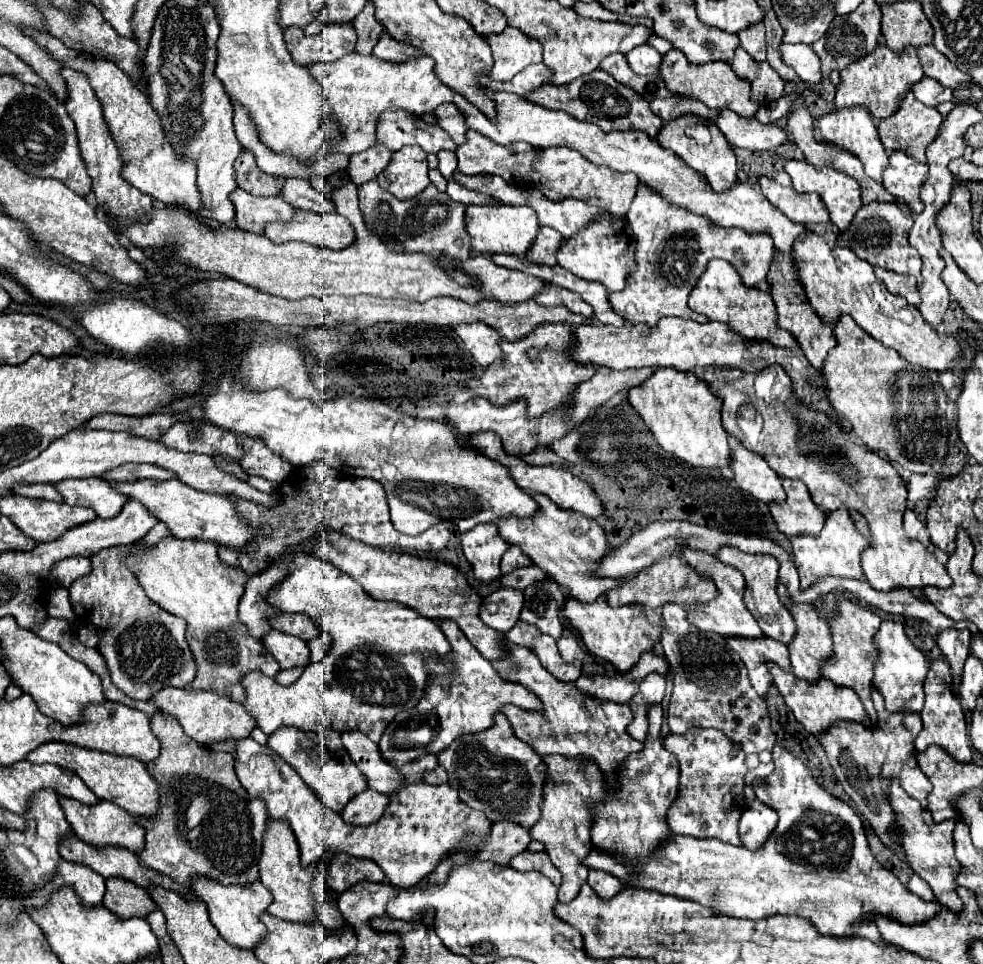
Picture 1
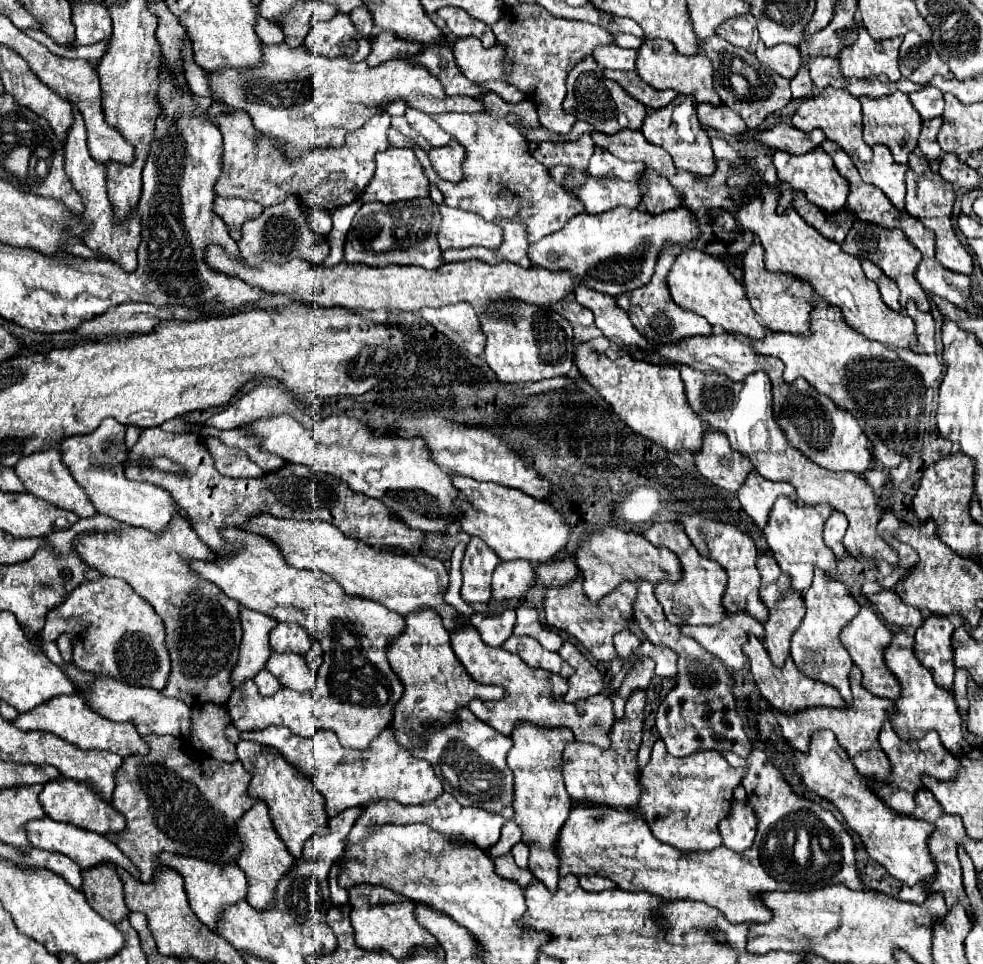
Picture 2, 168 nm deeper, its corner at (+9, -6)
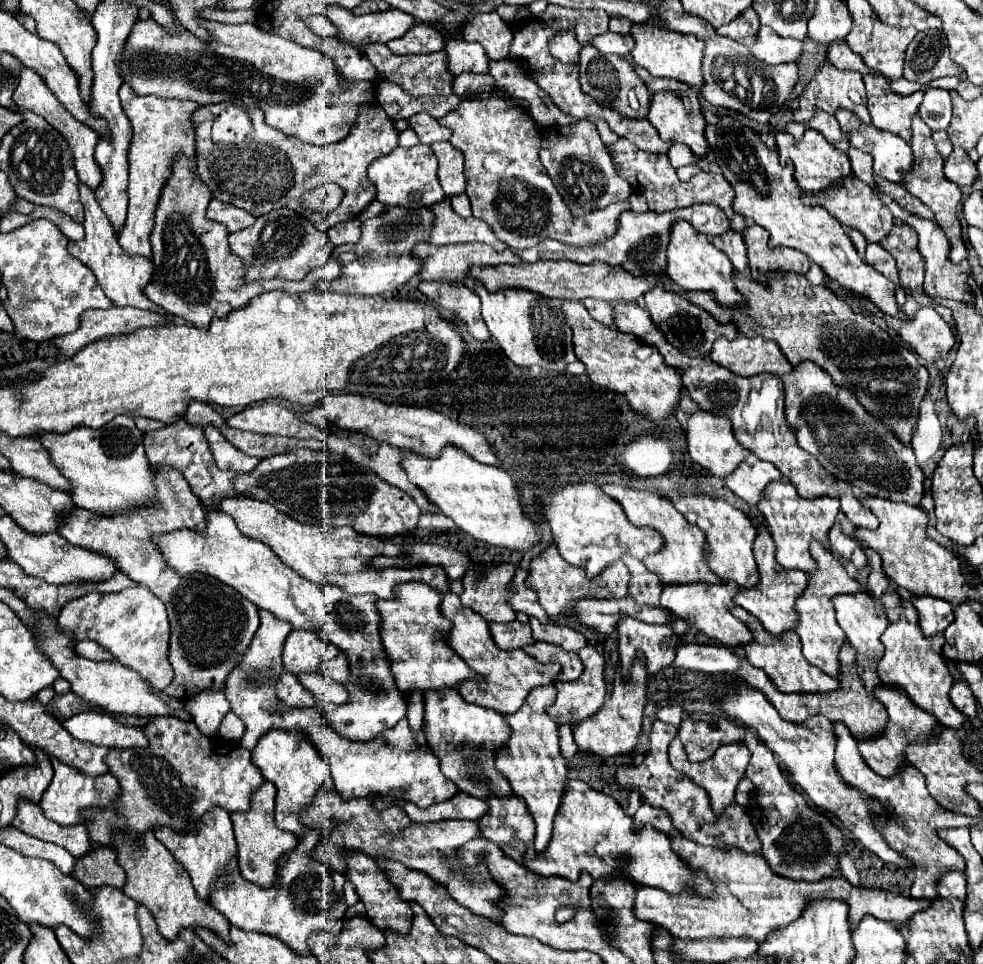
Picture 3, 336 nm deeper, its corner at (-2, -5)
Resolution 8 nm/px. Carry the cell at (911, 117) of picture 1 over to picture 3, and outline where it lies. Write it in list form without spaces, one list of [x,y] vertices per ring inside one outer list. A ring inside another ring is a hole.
[[[882,73],[864,75],[864,85],[868,93],[868,113],[872,117],[872,125],[910,141],[910,119],[914,113],[918,113],[924,91],[902,97],[890,91]]]

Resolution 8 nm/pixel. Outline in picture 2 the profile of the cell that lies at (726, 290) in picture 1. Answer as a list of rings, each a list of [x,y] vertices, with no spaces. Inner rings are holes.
[[[683,250],[667,276],[667,284],[677,306],[703,316],[711,326],[721,326],[727,332],[743,334],[753,340],[765,338],[765,328],[757,322],[743,284],[735,280],[735,276],[721,260],[699,250]]]

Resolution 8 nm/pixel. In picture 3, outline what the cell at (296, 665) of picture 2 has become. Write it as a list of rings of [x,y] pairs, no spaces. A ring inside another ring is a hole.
[[[314,673],[314,675],[298,675],[300,683],[314,693],[314,697],[318,699],[318,703],[336,703],[336,705],[344,705],[348,701],[348,691],[346,687],[342,687],[340,683],[324,677],[322,673]]]

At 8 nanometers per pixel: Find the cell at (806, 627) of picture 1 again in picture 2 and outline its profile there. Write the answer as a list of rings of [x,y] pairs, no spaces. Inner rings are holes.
[[[761,554],[757,558],[757,568],[761,572],[761,588],[759,594],[765,602],[765,606],[769,608],[769,620],[765,622],[765,650],[771,654],[771,660],[777,668],[785,666],[787,656],[791,656],[791,636],[795,634],[795,630],[799,628],[799,624],[803,622],[805,616],[805,604],[801,598],[801,592],[791,590],[787,574],[779,572],[779,566],[775,564],[773,558],[767,558],[765,554]]]

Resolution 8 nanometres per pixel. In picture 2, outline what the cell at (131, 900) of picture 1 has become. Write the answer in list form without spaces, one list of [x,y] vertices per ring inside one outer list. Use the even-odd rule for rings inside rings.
[[[103,864],[83,872],[83,894],[87,902],[109,922],[119,924],[129,918],[129,908],[125,906],[123,882],[117,876],[113,864]]]

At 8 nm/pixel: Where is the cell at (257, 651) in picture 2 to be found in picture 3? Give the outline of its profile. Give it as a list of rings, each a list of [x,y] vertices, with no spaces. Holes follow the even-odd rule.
[[[260,611],[260,627],[254,633],[254,639],[248,651],[244,653],[238,667],[234,667],[234,671],[230,671],[230,675],[226,677],[224,695],[230,703],[230,711],[236,713],[246,727],[238,745],[244,749],[254,749],[258,739],[268,729],[286,729],[286,731],[298,729],[308,735],[308,739],[316,745],[320,755],[326,759],[332,771],[336,791],[346,801],[368,797],[372,793],[380,793],[380,795],[386,793],[390,797],[410,801],[416,807],[424,809],[434,803],[452,799],[458,793],[458,787],[442,775],[440,761],[432,753],[426,737],[422,733],[412,733],[406,719],[402,719],[390,731],[378,733],[372,741],[358,743],[334,731],[334,727],[326,721],[324,707],[314,707],[314,709],[288,707],[286,709],[282,705],[282,701],[276,697],[276,681],[284,671],[282,649],[290,631],[292,631],[290,623],[280,621],[268,611]]]

